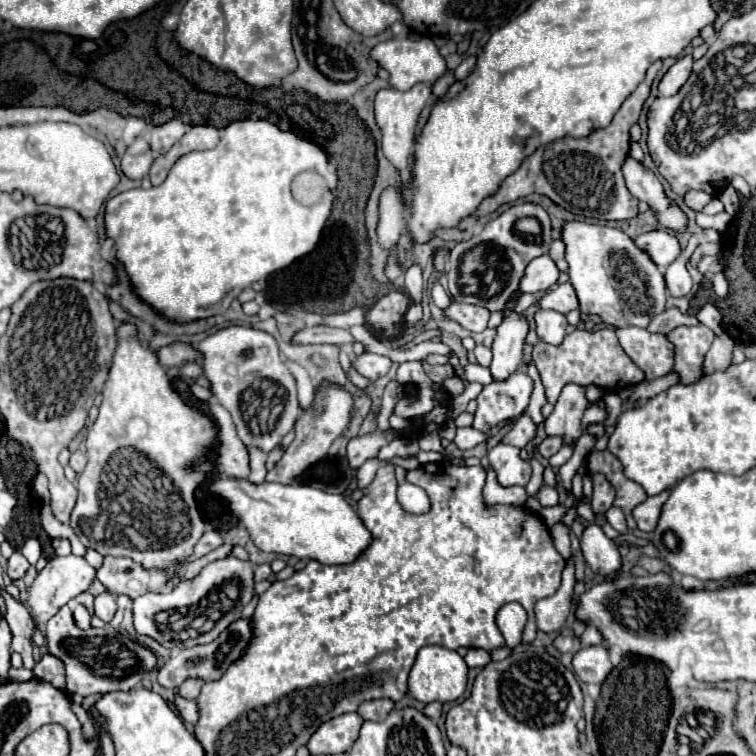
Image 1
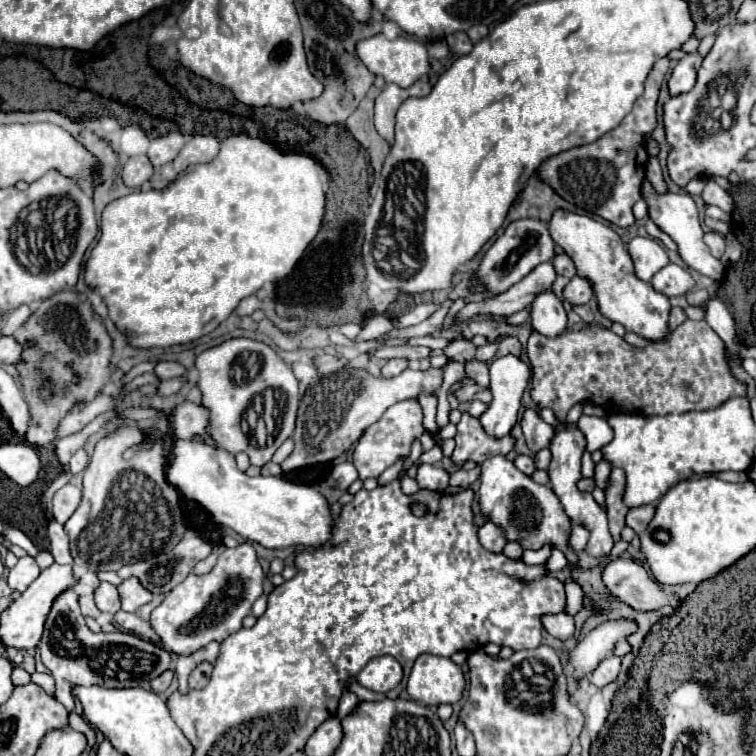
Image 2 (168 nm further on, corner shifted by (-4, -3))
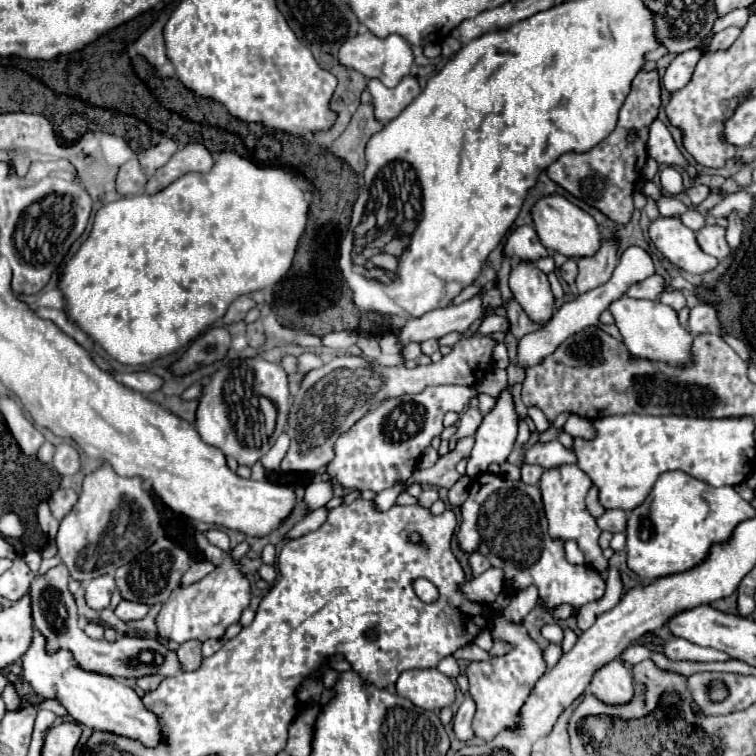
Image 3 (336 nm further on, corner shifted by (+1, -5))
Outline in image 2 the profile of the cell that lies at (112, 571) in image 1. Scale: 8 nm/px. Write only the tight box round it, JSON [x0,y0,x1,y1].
[118,577,152,611]

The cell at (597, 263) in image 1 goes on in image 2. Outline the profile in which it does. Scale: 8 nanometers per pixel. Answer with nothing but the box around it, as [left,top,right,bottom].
[548,211,670,341]

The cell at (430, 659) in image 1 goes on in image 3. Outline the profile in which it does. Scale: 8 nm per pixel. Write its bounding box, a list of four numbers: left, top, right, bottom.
[397,669,455,711]

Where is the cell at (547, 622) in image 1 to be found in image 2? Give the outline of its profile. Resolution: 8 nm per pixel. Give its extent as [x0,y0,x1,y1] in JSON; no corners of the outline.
[544,611,574,639]

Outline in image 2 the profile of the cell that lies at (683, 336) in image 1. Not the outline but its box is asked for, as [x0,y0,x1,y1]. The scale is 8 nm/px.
[526,319,746,421]

